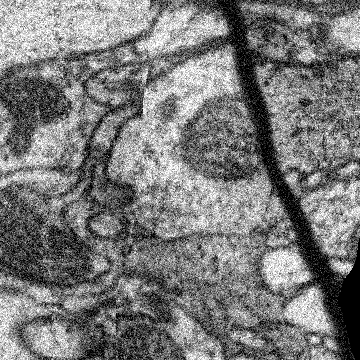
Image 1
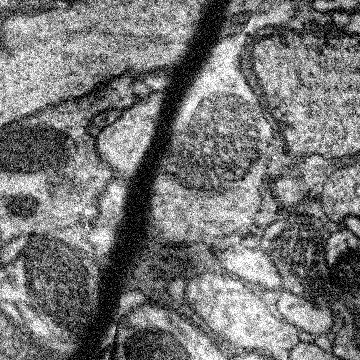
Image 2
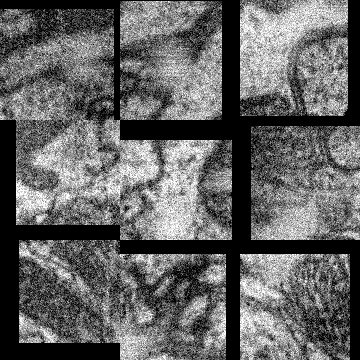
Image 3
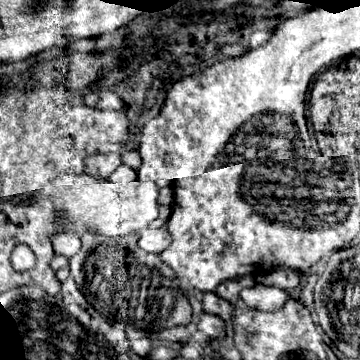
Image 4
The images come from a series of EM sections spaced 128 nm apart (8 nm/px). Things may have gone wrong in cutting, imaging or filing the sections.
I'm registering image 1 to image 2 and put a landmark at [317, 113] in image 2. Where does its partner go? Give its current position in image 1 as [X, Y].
[315, 120]

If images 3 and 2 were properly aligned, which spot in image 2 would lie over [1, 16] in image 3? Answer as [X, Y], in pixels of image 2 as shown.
[2, 34]

